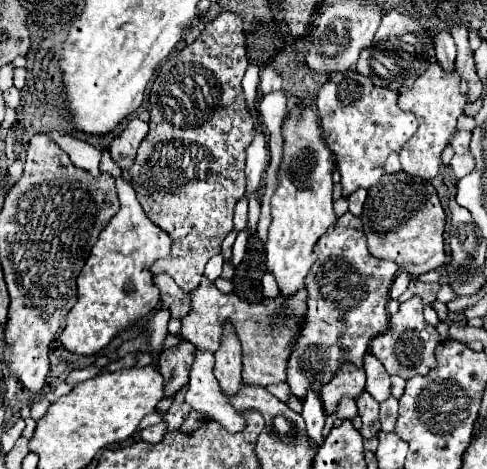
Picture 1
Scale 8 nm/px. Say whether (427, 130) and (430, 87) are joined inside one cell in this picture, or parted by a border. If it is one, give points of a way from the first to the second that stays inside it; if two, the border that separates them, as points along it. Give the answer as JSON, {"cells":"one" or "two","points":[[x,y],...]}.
{"cells":"one","points":[[434,109]]}

